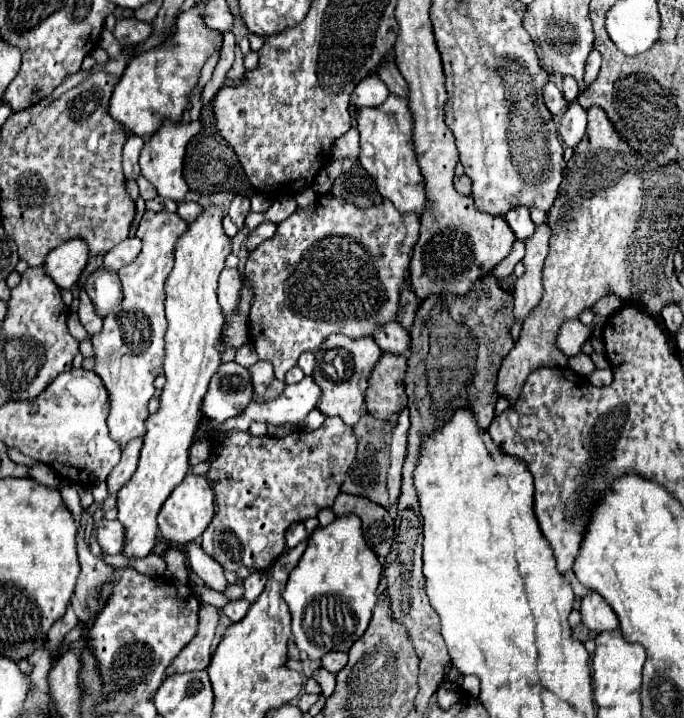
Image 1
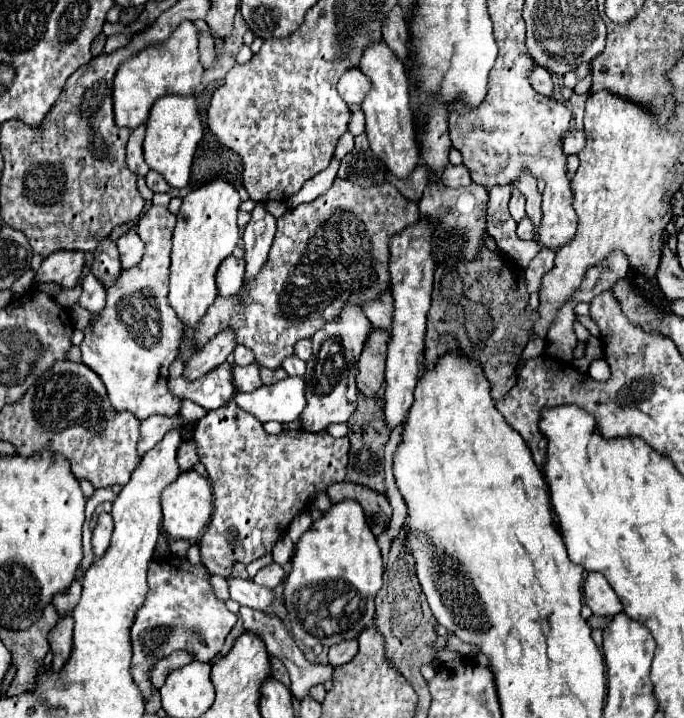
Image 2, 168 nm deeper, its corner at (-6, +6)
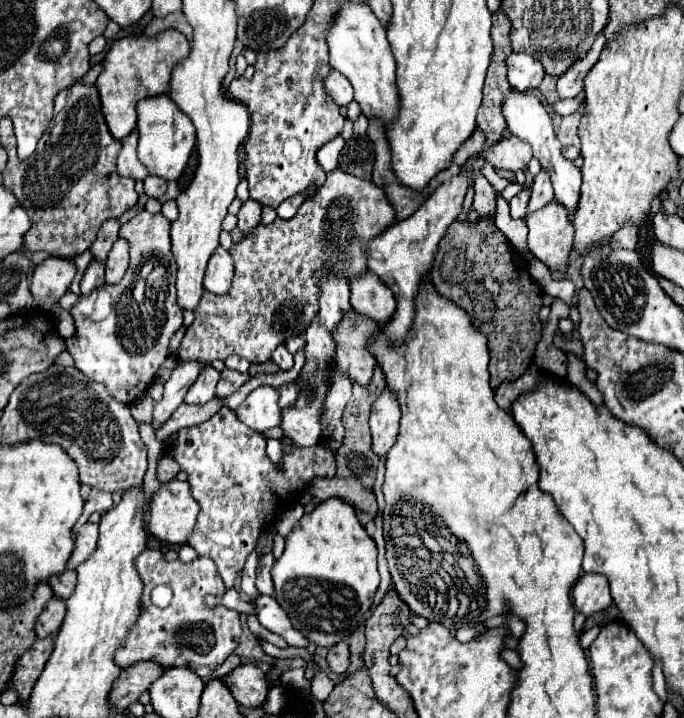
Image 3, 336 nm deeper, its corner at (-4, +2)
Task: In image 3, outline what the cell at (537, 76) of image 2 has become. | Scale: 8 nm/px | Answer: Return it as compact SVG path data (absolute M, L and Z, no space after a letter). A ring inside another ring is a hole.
M510 54L508 60L508 82L520 90L520 92L526 92L526 90L536 90L544 78L544 68L542 64L528 56L528 54Z

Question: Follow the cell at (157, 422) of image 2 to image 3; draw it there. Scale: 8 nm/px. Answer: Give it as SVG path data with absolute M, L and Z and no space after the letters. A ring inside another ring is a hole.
M214 398L212 402L202 404L202 406L180 404L180 406L176 408L176 412L164 422L164 426L160 426L160 428L156 430L156 440L158 440L158 442L164 442L168 436L176 434L176 432L182 430L182 428L188 428L188 426L194 426L194 424L206 422L206 420L208 420L210 416L214 416L220 408L222 408L222 400L220 400L220 398Z

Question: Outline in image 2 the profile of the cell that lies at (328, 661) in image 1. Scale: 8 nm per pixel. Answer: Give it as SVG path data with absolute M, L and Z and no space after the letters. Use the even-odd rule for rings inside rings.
M346 640L346 642L334 644L328 652L328 658L330 658L330 664L336 668L336 666L342 666L342 664L350 662L356 652L358 652L358 642L356 640Z

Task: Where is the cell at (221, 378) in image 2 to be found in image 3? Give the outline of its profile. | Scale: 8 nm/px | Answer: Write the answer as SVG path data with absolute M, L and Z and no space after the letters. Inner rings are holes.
M214 368L204 370L198 380L190 386L184 402L186 404L204 404L210 402L212 398L216 398L216 382L220 380L220 372Z

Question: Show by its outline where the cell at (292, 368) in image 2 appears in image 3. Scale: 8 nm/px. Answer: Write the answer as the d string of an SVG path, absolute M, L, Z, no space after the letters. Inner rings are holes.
M278 346L276 350L274 350L274 354L272 354L272 360L278 364L278 368L280 370L290 370L292 366L294 366L294 356L284 348L284 346Z

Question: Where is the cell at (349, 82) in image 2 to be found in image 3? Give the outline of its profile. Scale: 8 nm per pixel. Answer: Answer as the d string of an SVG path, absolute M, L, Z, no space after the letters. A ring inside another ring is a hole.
M332 70L324 82L324 88L326 92L334 98L334 102L338 106L348 106L352 100L354 100L354 94L352 94L352 84L344 78L344 74Z

